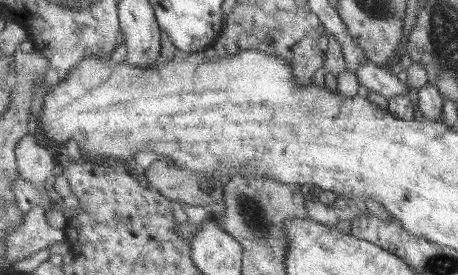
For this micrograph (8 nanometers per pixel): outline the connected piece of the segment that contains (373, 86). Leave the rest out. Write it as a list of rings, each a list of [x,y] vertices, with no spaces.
[[[372,62],[358,68],[359,83],[365,85],[370,91],[377,92],[388,101],[396,96],[408,96],[410,88],[408,83],[398,80],[392,75],[388,67],[378,66]]]

